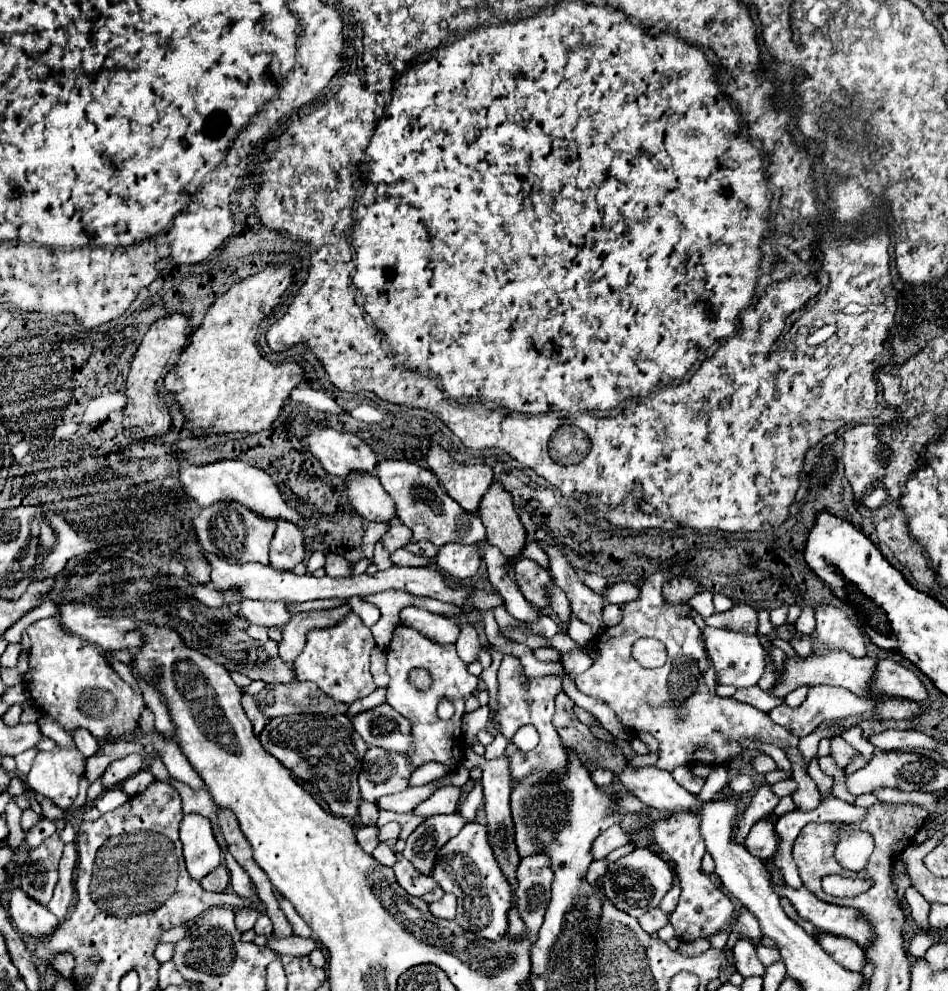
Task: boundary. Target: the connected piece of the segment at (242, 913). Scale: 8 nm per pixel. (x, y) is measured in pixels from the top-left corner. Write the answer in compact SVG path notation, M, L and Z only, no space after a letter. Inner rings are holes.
M240 909L238 913L236 913L236 927L238 927L238 931L250 931L252 927L254 927L254 923L256 923L256 919L258 919L258 911L252 911L252 909Z

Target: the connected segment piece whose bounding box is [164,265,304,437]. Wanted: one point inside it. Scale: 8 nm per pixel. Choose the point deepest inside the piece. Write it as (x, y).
(223, 385)

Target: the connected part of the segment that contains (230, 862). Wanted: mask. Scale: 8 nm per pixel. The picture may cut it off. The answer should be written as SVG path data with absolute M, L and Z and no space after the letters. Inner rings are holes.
M230 853L224 855L224 861L226 861L226 867L228 867L228 871L230 871L232 889L234 889L238 895L244 895L244 897L248 897L248 899L258 899L256 893L252 891L252 881L250 881L248 873L238 865L238 861L236 861Z

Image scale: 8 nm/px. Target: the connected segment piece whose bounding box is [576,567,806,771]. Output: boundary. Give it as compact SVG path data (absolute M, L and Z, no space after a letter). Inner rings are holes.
M674 567L670 573L654 573L642 583L640 599L626 603L622 623L608 627L602 635L598 635L596 651L600 657L588 671L576 677L578 689L586 695L606 701L616 711L620 721L634 733L650 731L660 741L660 759L656 763L658 769L672 771L678 765L694 765L698 759L710 765L726 765L734 757L746 753L746 749L740 747L742 737L774 743L784 749L792 763L798 763L806 769L796 747L796 735L784 727L778 727L768 717L768 713L762 713L752 705L740 703L732 697L718 697L716 681L714 695L708 691L704 673L708 671L710 659L704 647L702 631L686 615L690 605L668 605L662 597L662 585L678 575L682 575L682 569ZM640 637L654 637L666 643L670 661L658 669L640 667L630 653L632 643Z

